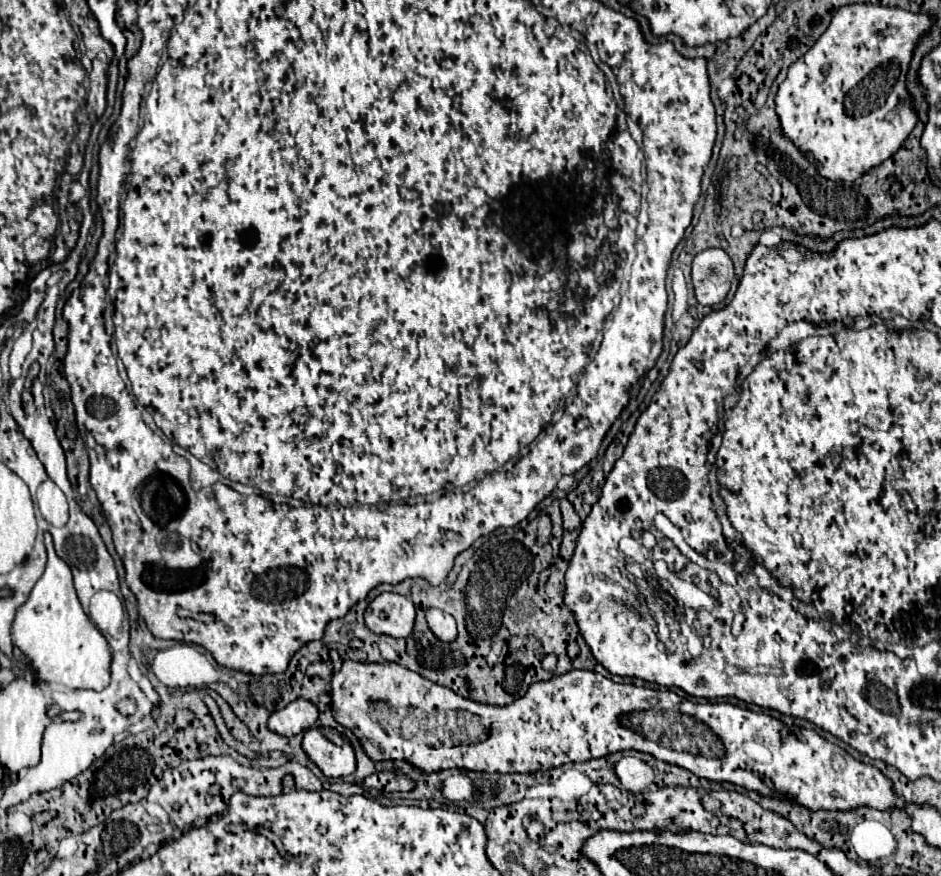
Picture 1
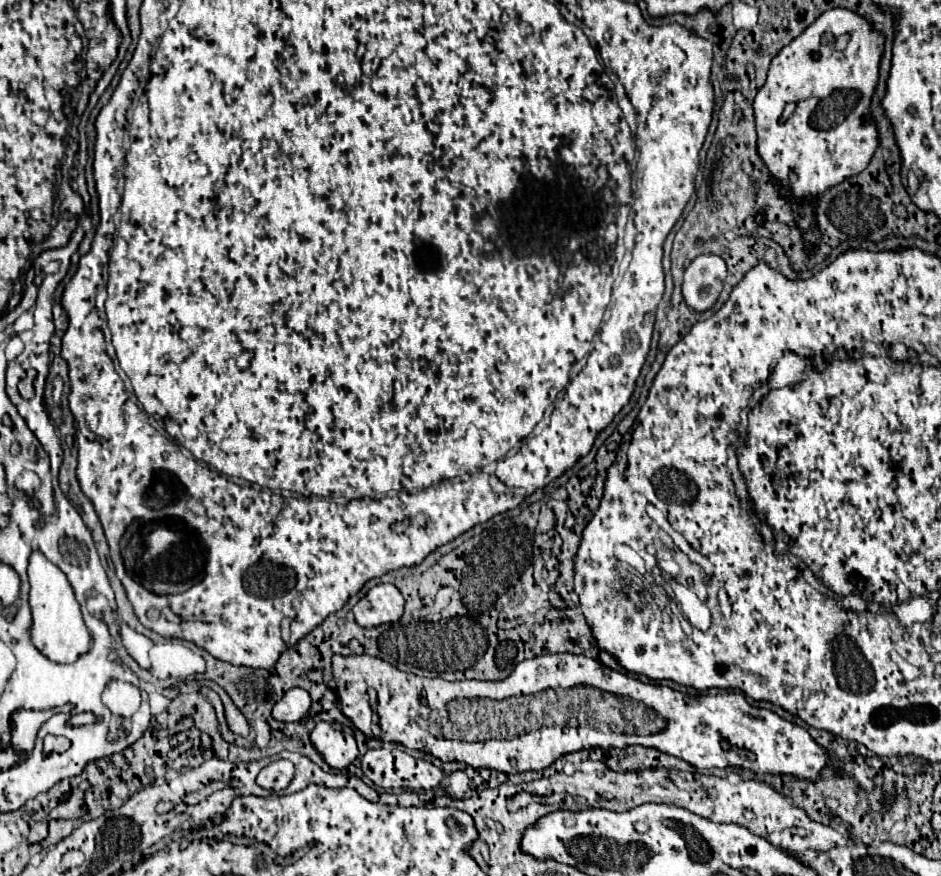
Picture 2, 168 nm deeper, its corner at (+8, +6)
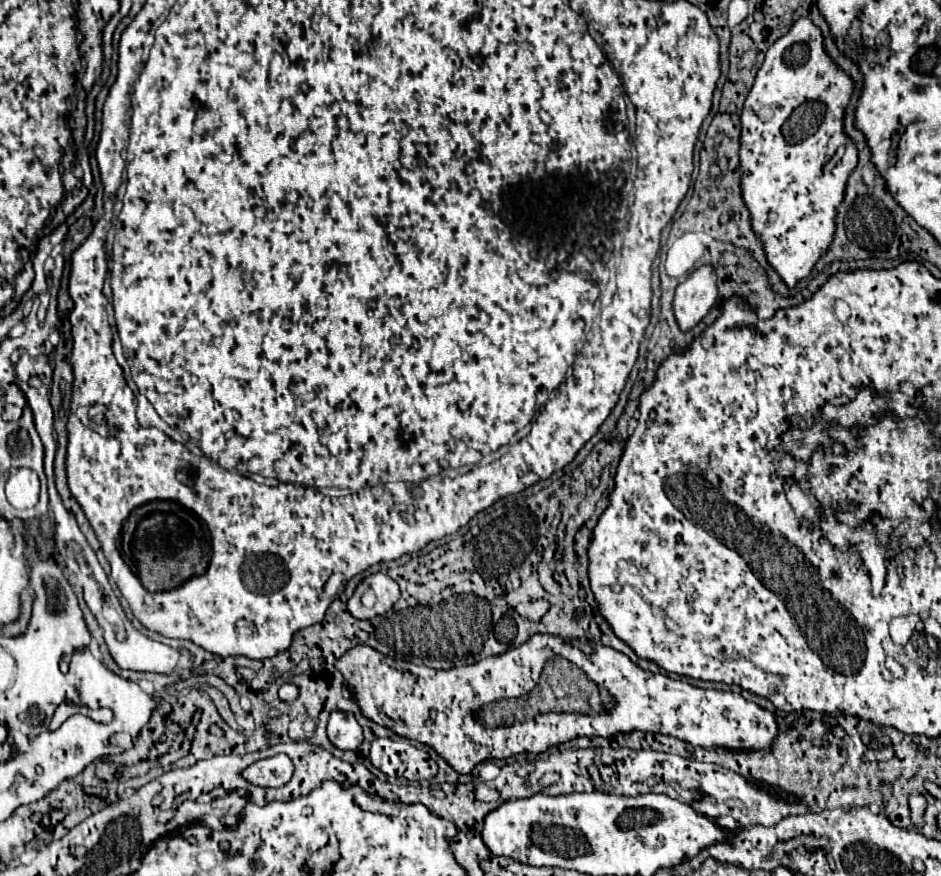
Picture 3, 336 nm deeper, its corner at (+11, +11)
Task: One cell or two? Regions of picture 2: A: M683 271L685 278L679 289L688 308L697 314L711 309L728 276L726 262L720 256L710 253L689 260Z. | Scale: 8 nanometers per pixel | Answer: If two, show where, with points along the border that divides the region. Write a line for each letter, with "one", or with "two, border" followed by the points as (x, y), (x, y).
A: one

